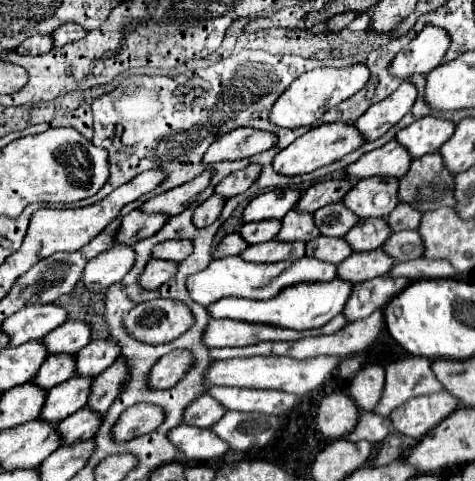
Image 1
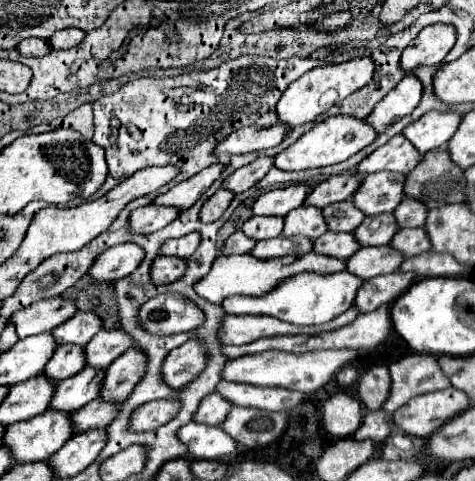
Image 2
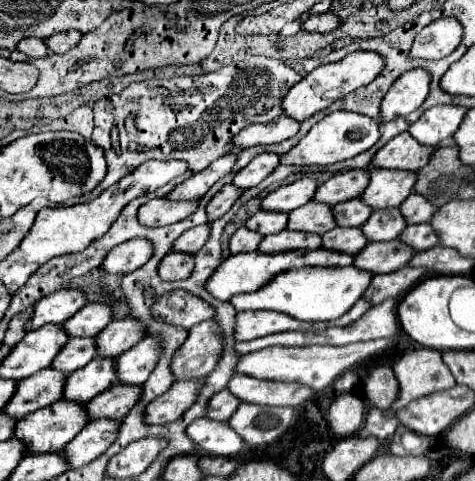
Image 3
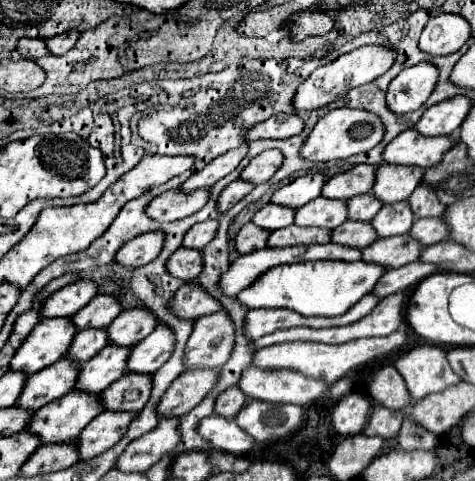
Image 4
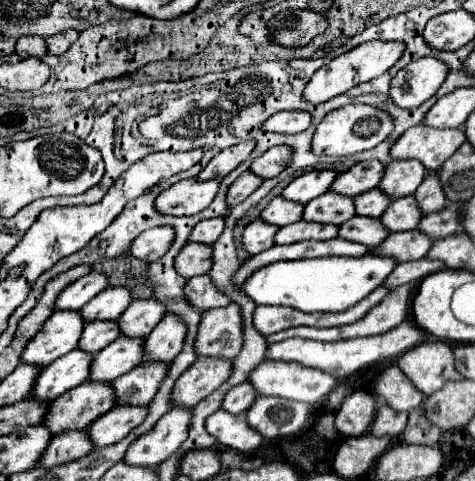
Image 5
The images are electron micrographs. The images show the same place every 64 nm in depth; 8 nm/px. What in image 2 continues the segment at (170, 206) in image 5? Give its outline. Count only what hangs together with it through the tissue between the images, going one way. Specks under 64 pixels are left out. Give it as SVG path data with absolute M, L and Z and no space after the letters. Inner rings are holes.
M148 204L148 206L142 206L142 208L136 208L128 222L130 222L130 232L132 234L152 234L160 228L164 228L166 224L170 224L180 212L176 208L166 208L166 206L154 206L154 204Z

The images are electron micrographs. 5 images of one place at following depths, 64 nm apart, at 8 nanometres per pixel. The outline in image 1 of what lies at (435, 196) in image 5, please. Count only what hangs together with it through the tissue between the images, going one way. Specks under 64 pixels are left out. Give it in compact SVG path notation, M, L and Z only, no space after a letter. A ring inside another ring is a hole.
M398 204L388 216L388 226L392 232L402 232L402 230L416 230L420 224L422 214L414 208L410 208L408 204Z

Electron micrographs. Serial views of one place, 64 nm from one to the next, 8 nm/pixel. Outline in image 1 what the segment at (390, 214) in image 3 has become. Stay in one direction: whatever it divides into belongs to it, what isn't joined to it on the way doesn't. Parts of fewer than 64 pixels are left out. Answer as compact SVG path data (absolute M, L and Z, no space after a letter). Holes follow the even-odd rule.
M368 218L368 220L360 220L356 228L352 228L344 236L344 240L350 244L354 252L368 252L384 244L384 240L390 236L388 230L390 228L386 226L384 218Z

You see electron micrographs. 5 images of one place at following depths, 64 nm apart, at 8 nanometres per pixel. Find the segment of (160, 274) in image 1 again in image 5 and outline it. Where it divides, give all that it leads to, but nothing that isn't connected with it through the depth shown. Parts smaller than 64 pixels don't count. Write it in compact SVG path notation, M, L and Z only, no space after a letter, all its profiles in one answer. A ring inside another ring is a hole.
M190 242L176 256L174 268L186 280L190 280L192 276L202 276L202 274L206 274L210 270L210 264L212 264L210 256L212 256L212 248L210 246Z

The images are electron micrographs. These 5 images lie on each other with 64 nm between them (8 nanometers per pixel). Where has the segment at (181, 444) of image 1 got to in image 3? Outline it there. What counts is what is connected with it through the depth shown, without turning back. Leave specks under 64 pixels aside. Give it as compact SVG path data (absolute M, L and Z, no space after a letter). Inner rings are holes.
M198 418L186 428L186 434L196 444L196 452L200 456L232 458L244 448L242 438L236 436L236 432L226 422Z

